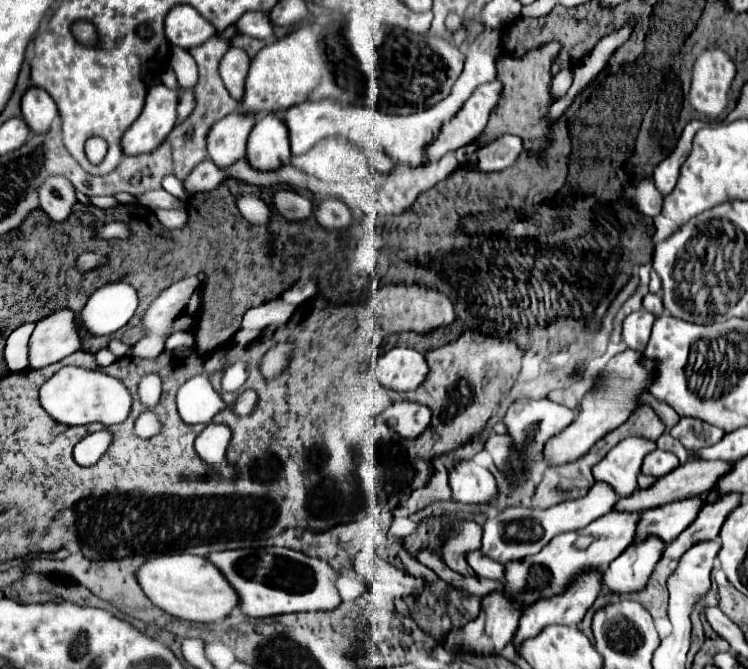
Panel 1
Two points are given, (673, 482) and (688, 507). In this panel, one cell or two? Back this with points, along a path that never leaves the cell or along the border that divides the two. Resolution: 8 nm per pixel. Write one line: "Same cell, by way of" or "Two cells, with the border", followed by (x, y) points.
Two cells, with the border (640, 513), (651, 508), (657, 508), (657, 506), (663, 506), (663, 504), (668, 504), (669, 502), (691, 498), (691, 496), (705, 497)

